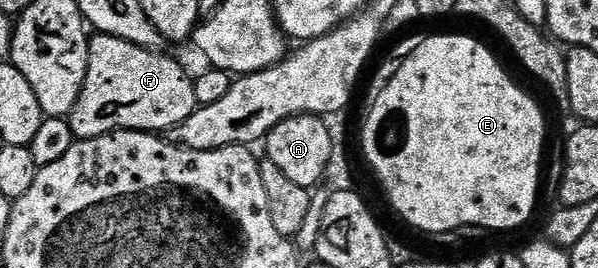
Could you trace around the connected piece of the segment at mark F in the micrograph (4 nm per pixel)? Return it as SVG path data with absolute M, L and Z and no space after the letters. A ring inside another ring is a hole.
M106 33L90 36L87 79L77 106L67 118L69 126L73 128L74 138L86 141L122 129L172 131L183 124L199 108L193 90L194 78L185 74L185 69L179 62L172 61L163 54L161 51L132 45L123 39L115 39Z

